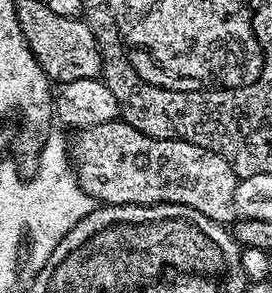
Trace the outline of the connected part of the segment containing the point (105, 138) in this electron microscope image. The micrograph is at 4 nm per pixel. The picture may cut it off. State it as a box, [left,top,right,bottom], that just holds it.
[69,118,237,226]

